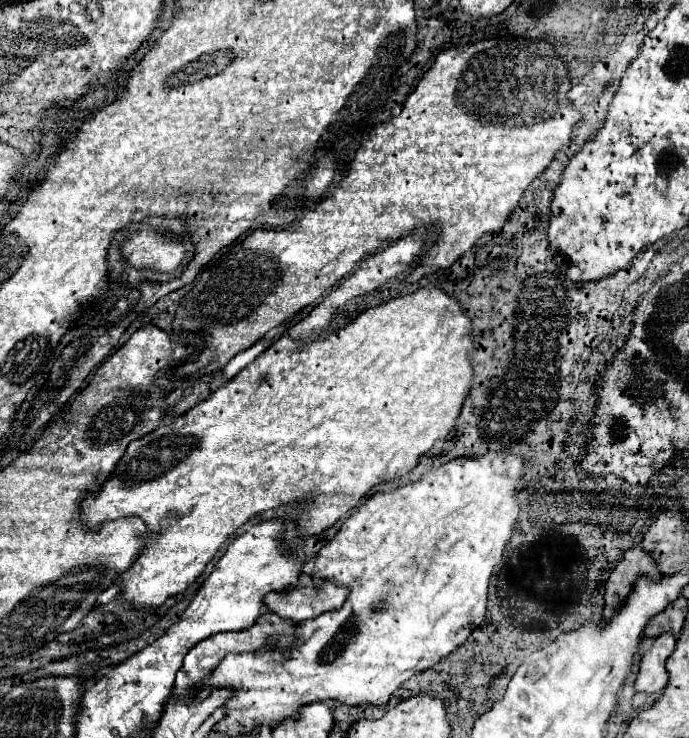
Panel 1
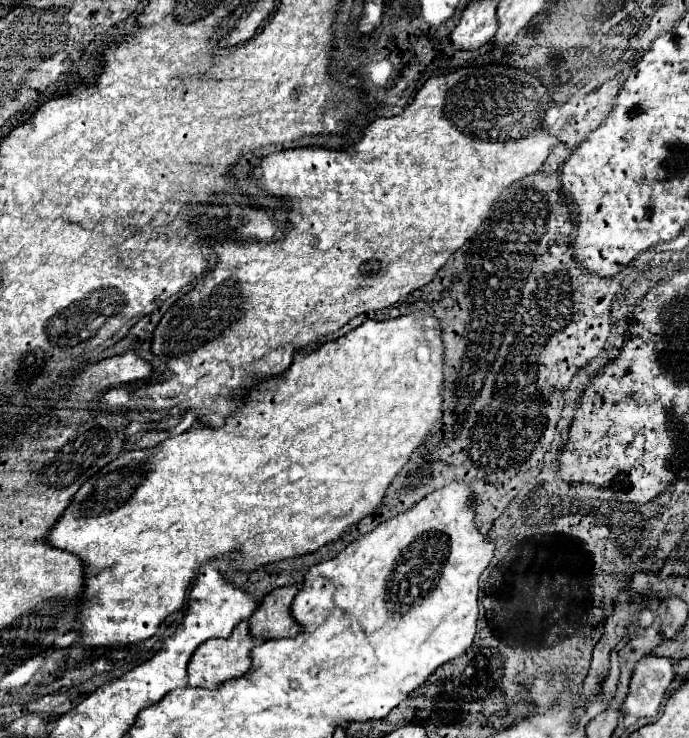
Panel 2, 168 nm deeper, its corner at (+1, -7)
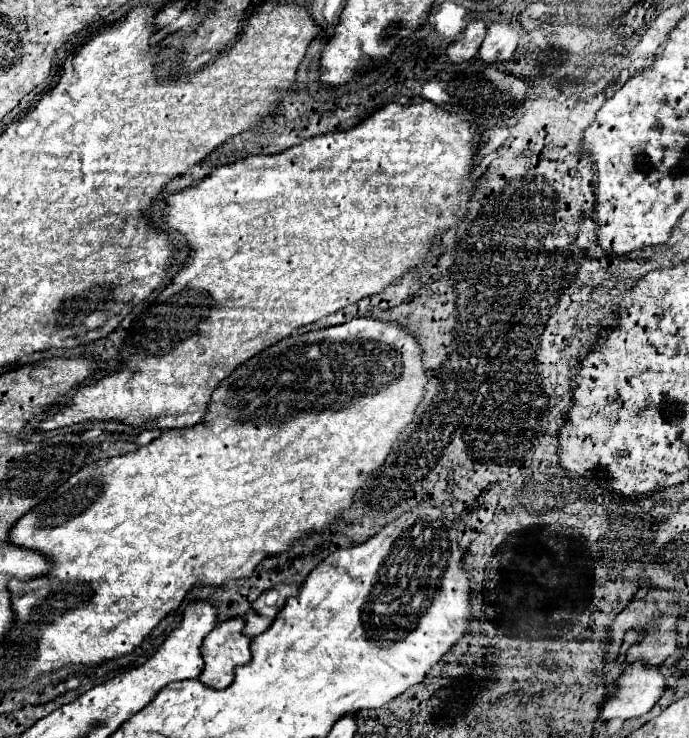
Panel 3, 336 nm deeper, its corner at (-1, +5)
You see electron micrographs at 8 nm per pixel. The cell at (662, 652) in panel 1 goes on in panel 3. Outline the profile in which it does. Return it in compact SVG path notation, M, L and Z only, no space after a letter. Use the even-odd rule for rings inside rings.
M642 660L624 668L614 688L606 692L608 700L600 708L600 720L638 718L652 710L666 688L660 666L648 666Z

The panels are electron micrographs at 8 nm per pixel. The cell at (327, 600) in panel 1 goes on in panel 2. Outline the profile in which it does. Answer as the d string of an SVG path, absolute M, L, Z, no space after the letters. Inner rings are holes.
M296 586L272 590L250 616L252 638L290 638L300 632L300 626L290 616L290 604L296 596Z

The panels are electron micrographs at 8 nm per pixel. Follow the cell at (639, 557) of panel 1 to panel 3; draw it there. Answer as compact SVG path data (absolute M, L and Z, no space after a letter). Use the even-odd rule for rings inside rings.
M628 630L626 632L623 644L620 648L620 654L622 655L619 655L618 660L616 660L618 664L620 664L620 662L624 662L626 651L628 650L628 648L630 648L633 644L635 644L638 641L641 635L642 633L636 630Z

